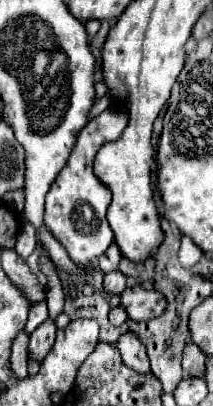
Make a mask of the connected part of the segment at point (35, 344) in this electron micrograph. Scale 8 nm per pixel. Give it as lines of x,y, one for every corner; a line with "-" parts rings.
46,320
44,324
40,324
32,334
30,334
30,344
28,344
28,352
30,352
30,358
36,358
36,360
42,360
52,344
54,344
54,338
56,338
56,324
54,320

